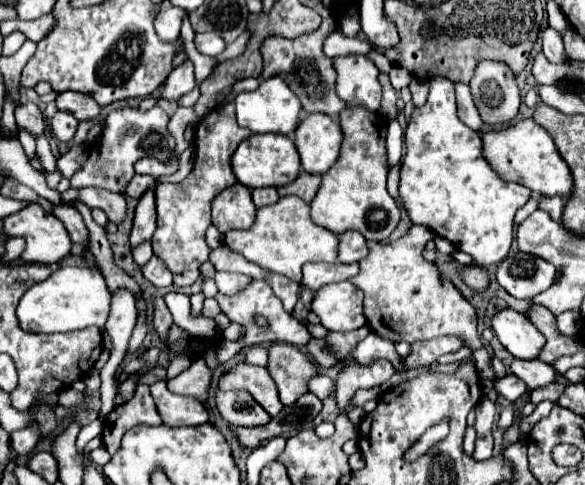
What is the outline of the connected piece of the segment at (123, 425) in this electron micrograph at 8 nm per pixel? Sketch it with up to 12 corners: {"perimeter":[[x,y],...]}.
{"perimeter":[[148,385],[104,423],[102,441],[113,455],[136,425],[160,425]]}

